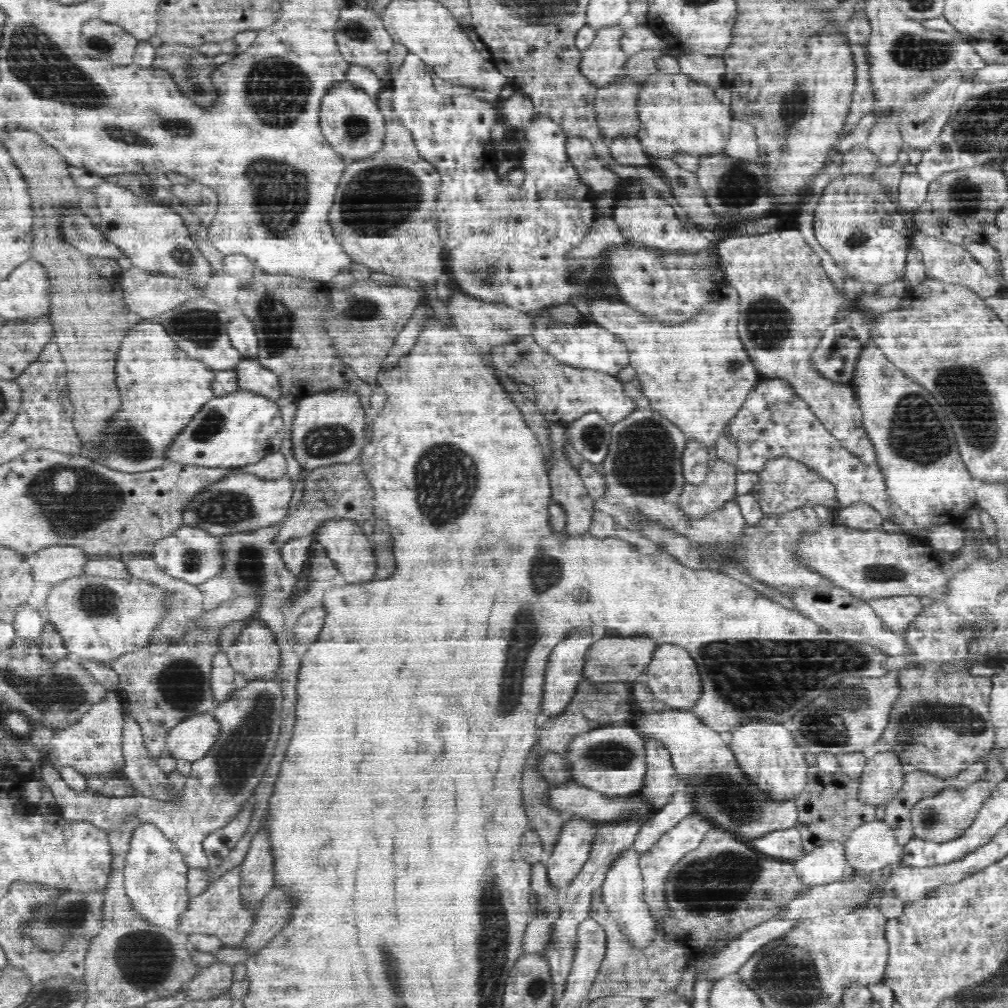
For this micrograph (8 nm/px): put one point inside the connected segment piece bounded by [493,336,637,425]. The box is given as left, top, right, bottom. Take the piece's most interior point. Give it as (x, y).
(563, 394)

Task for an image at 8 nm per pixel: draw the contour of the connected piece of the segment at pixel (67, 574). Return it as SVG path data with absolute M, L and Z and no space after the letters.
M50 545L34 554L32 578L50 586L82 575L86 555L68 545Z

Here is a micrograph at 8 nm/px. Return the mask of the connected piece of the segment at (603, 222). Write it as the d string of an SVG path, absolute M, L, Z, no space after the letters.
M600 217L592 224L586 238L571 250L571 256L596 256L598 252L626 245L628 237L620 230L613 217Z

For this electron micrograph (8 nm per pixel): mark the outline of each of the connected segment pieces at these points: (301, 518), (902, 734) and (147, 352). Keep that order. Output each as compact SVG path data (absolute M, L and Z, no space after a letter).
M358 460L348 463L310 469L305 478L305 493L297 505L296 512L283 520L272 538L274 548L283 547L289 540L299 539L308 535L315 536L317 530L326 522L334 519L346 519L361 523L372 517L373 492L364 478L364 471Z
M905 666L902 672L903 692L891 712L883 738L896 748L908 764L940 778L952 777L988 755L998 743L990 712L993 679L974 676L966 669L956 674L928 671L923 667Z
M146 320L131 329L121 344L115 364L120 407L105 422L100 436L81 440L79 452L101 465L125 473L164 466L170 460L171 448L182 428L216 398L212 388L216 371L212 372L201 360L190 358L178 348L160 324Z

